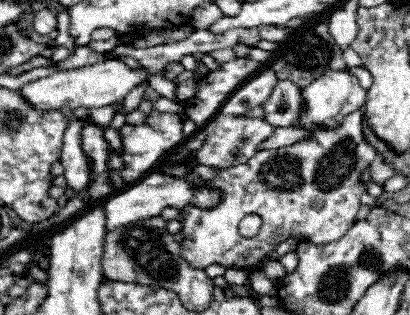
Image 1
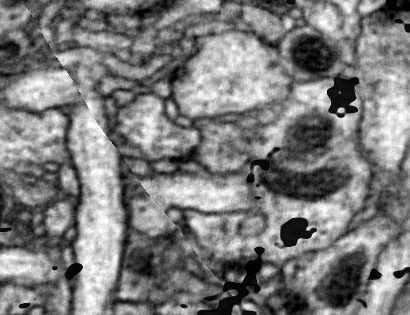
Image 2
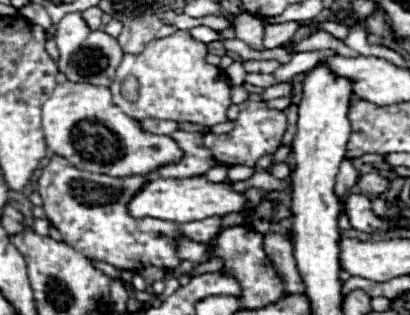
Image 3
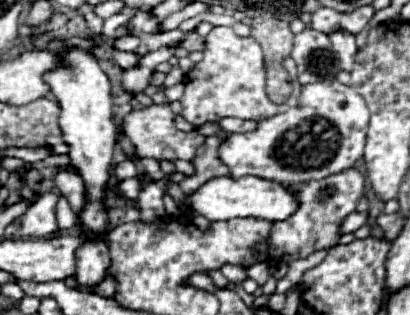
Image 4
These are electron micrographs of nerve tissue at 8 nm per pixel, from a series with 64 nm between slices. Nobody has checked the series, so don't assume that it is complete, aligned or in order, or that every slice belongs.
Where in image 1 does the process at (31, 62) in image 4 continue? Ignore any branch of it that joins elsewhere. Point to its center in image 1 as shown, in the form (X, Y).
(105, 83)

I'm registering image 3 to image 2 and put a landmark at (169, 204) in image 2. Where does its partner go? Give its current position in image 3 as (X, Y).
(234, 212)

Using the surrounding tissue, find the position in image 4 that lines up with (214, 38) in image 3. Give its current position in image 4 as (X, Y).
(195, 38)

